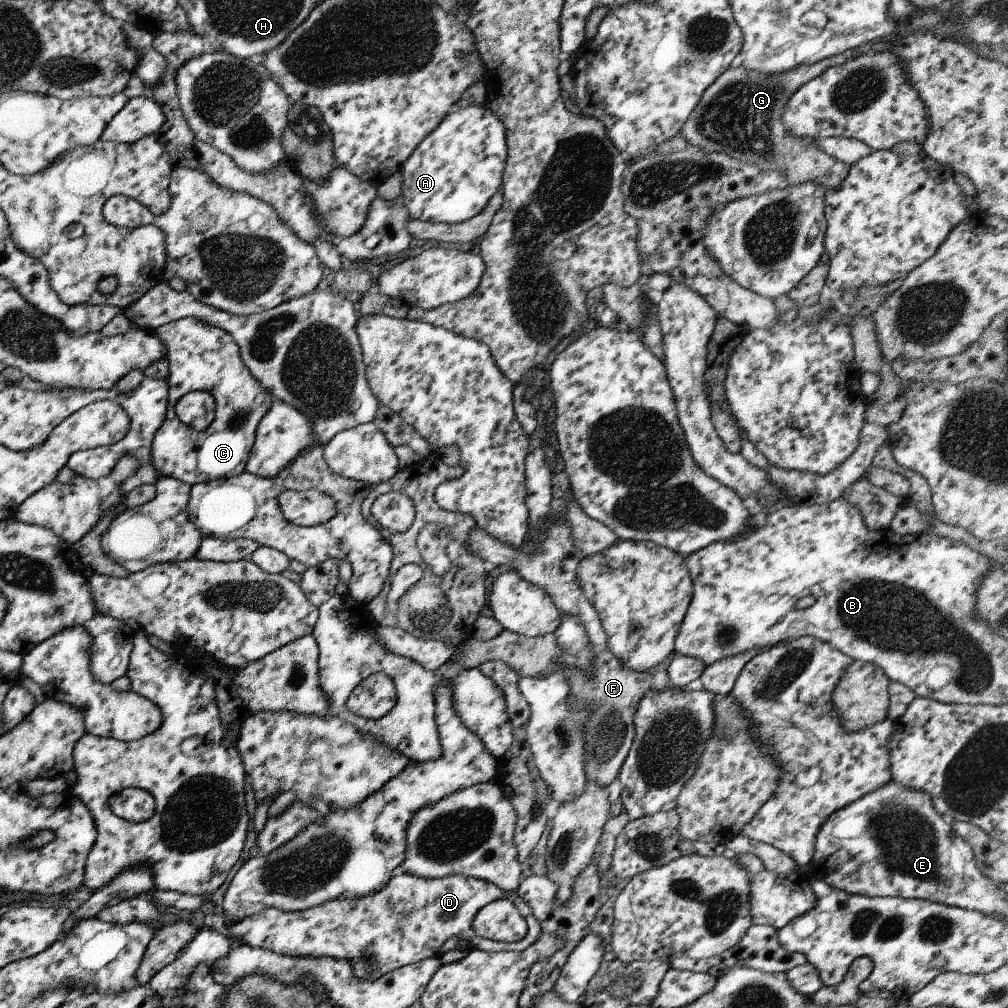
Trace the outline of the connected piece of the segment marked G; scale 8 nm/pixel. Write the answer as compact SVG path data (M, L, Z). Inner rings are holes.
M842 52L805 67L790 68L773 75L746 72L743 65L736 68L727 67L705 88L678 133L683 136L687 145L697 147L703 152L723 153L735 160L755 165L757 168L777 171L784 176L784 184L795 186L804 181L814 181L824 188L836 189L841 184L841 180L847 176L850 165L820 152L815 140L793 136L788 128L784 127L782 112L787 100L800 86L821 74L826 68L845 62L851 54L852 52Z

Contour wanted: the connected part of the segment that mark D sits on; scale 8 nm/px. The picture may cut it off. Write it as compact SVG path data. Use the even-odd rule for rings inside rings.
M401 872L393 876L377 891L354 899L333 899L317 906L300 911L280 911L269 907L254 915L241 917L228 926L233 940L240 940L243 945L259 947L288 957L333 957L348 961L352 973L361 980L374 981L385 973L415 964L423 959L438 958L443 952L457 948L468 952L471 948L479 950L519 951L531 946L541 933L540 924L533 918L530 908L514 892L502 891L494 884L481 879L466 877L462 874L449 875L438 879L426 879ZM497 899L507 899L525 919L526 933L521 940L514 943L481 940L474 934L471 921L475 913L487 903Z

